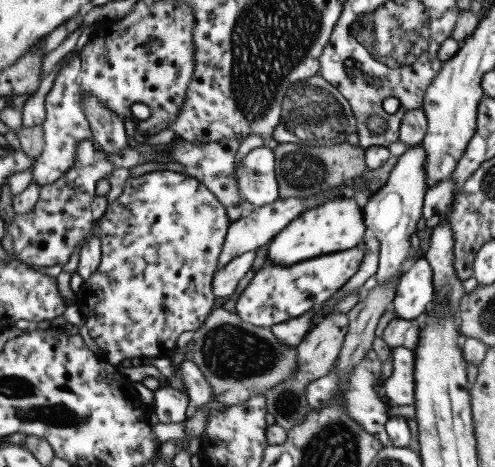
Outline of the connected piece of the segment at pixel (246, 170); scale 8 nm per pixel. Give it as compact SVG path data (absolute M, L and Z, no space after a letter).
M262 145L250 150L250 152L242 158L241 165L234 166L232 173L234 173L236 181L238 181L236 185L238 185L238 192L240 196L244 198L244 202L250 202L255 207L261 207L279 199L279 184L278 179L276 179L274 162L276 162L274 151Z

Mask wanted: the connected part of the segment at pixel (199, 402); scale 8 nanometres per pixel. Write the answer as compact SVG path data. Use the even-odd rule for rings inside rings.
M189 358L183 362L180 371L182 372L182 377L184 377L183 384L186 388L186 394L189 396L189 405L186 411L186 419L188 419L192 418L197 408L212 402L214 391L212 391L210 383L204 377L202 370L194 362L191 362Z

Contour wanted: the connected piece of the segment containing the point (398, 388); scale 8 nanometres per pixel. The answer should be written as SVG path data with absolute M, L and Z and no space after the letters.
M402 346L391 347L392 376L384 381L384 394L397 406L414 404L414 352Z

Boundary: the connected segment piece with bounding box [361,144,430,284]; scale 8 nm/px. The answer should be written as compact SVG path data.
M422 144L408 146L406 152L398 157L396 166L390 172L384 187L378 189L368 200L361 202L364 224L380 240L379 265L376 273L377 284L400 276L409 267L408 256L412 249L410 236L416 232L418 222L423 216L423 200L430 187L426 178L426 152Z

